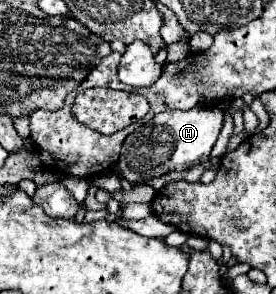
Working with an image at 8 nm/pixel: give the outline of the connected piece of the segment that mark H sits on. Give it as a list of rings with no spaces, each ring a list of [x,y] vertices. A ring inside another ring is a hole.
[[[196,105],[188,111],[164,111],[154,115],[148,123],[132,131],[120,153],[120,175],[130,183],[142,183],[146,179],[162,177],[170,171],[184,171],[192,165],[206,163],[210,151],[220,135],[224,113],[218,107]]]

